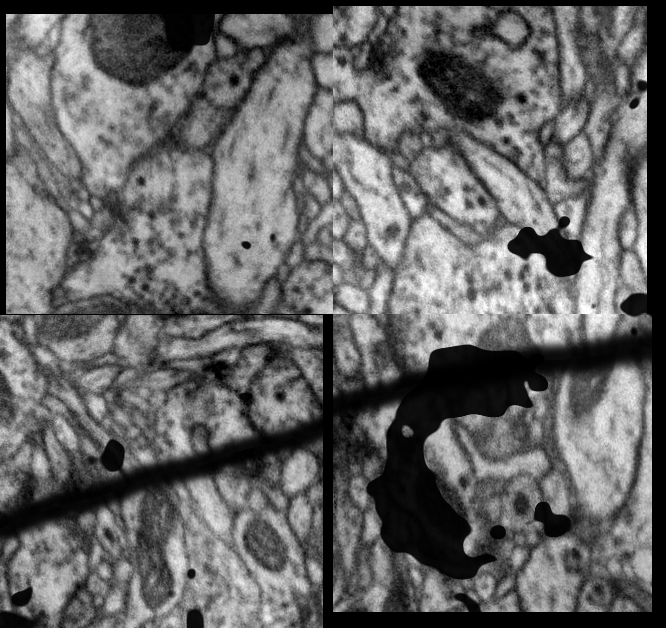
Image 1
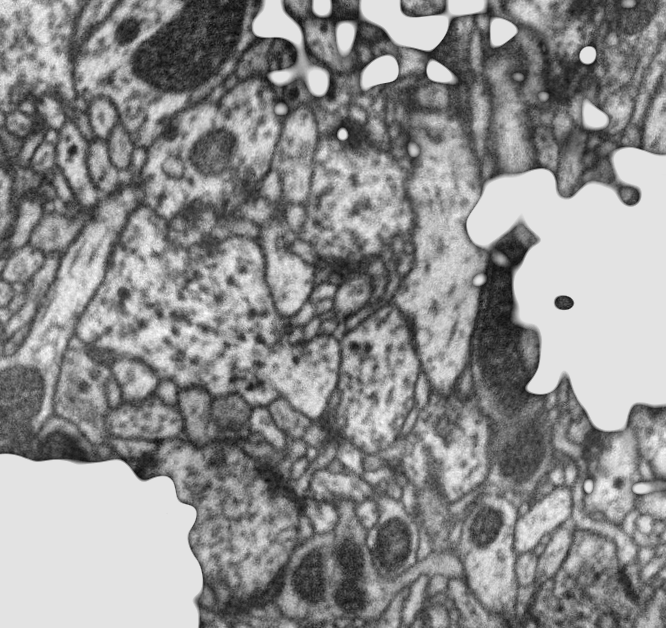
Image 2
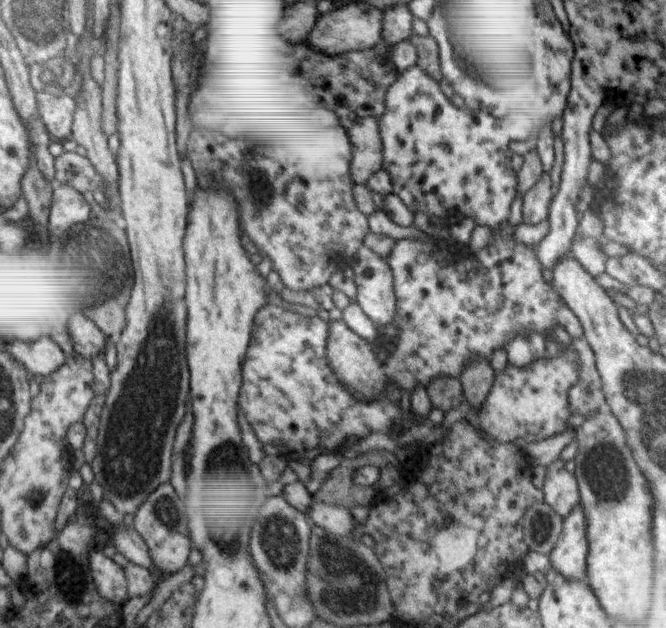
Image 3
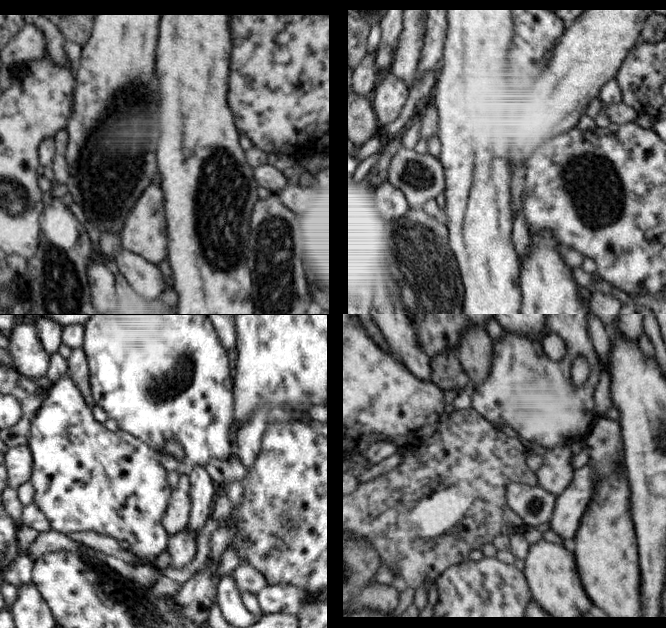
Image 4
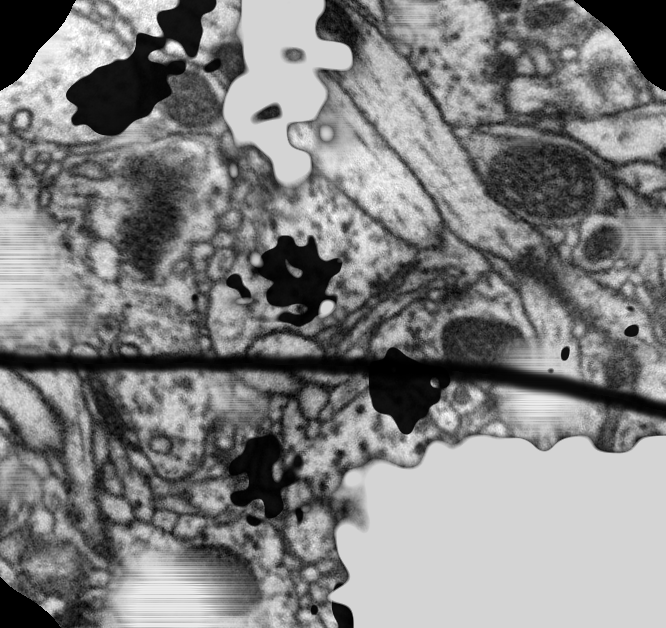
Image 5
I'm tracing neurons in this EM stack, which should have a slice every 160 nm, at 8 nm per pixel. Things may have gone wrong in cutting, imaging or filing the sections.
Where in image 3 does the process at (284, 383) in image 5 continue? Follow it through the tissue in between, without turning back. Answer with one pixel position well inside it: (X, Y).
(477, 380)

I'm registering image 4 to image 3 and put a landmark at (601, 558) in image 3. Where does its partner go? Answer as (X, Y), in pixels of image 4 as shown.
(592, 542)

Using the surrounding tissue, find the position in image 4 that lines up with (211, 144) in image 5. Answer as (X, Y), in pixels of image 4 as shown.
(294, 212)

